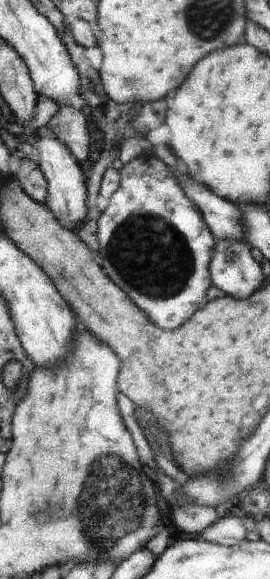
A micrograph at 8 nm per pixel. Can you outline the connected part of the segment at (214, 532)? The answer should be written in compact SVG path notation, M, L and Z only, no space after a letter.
M221 516L214 524L204 528L197 538L217 545L232 546L246 540L246 528L240 516Z

